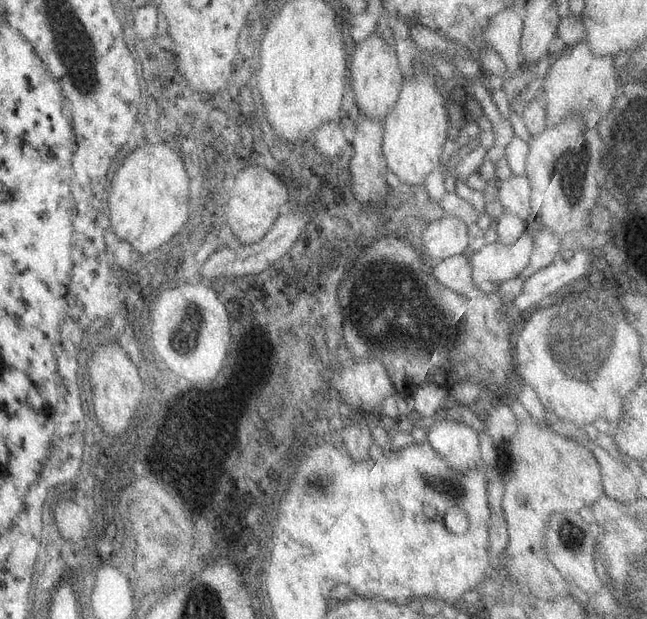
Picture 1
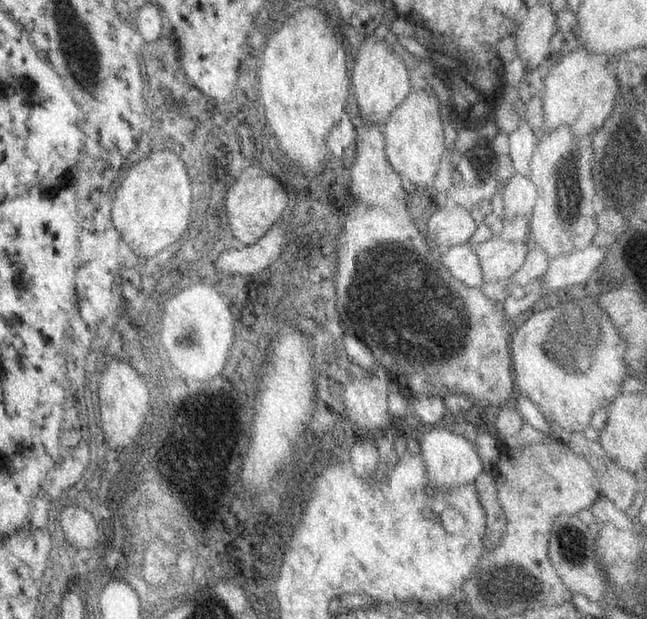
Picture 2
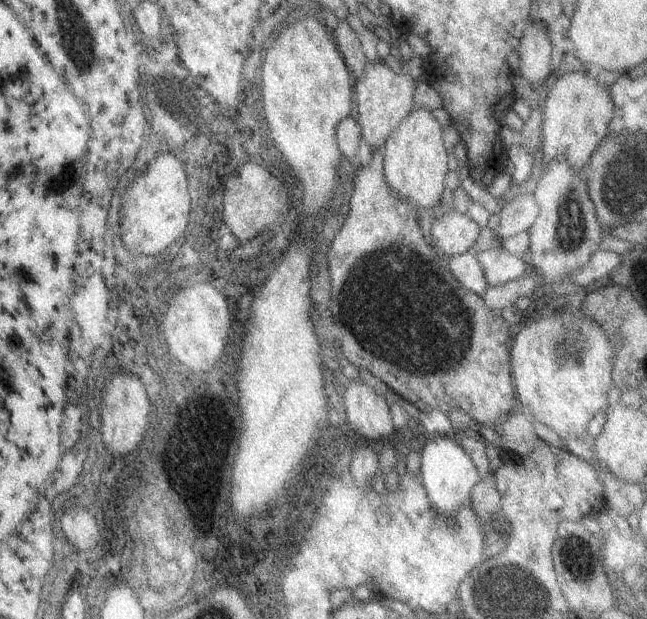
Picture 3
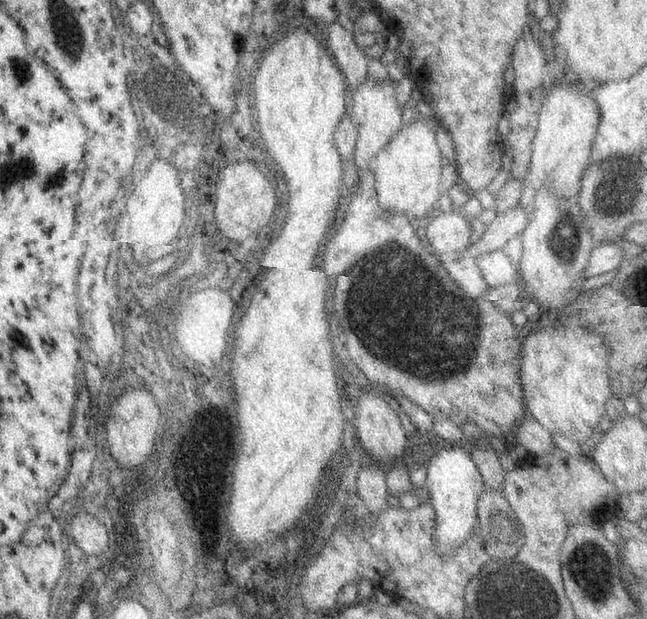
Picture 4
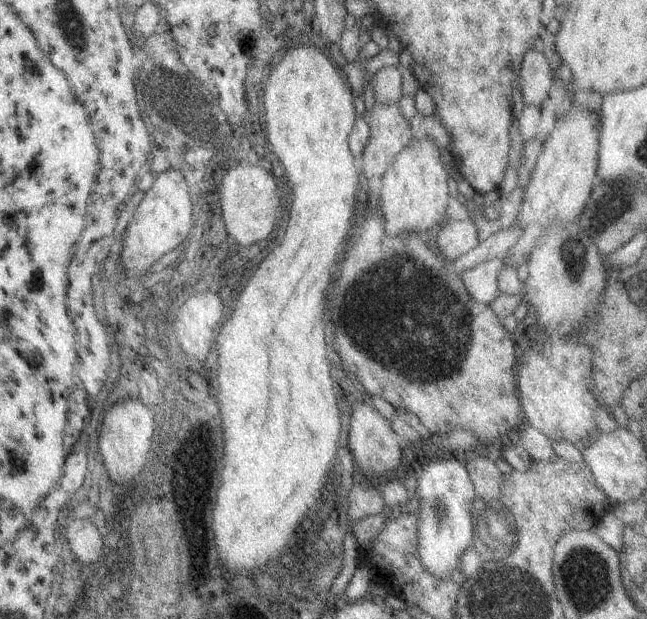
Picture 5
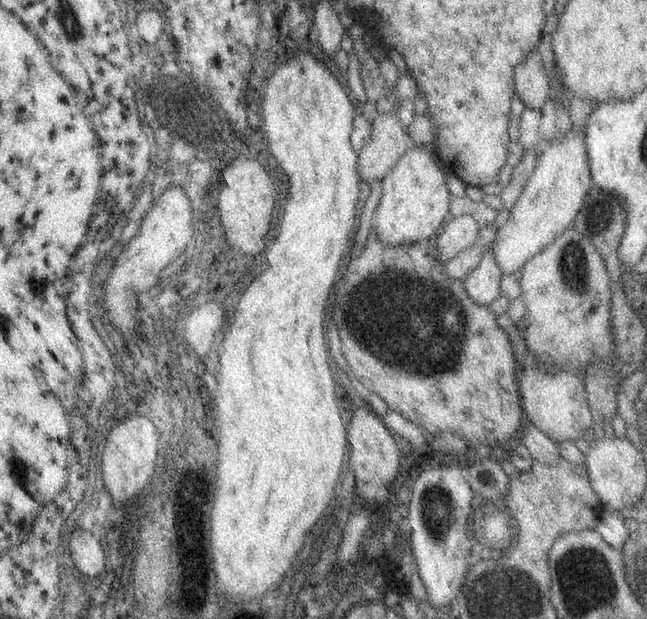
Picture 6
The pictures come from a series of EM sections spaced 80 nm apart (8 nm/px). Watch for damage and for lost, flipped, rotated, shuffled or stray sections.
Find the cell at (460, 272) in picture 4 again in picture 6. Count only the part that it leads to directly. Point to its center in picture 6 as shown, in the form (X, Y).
(482, 285)

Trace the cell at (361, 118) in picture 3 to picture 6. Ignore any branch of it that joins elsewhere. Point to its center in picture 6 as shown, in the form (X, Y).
(387, 137)

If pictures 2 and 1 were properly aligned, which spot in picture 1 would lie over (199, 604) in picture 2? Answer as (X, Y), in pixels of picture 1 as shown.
(194, 605)

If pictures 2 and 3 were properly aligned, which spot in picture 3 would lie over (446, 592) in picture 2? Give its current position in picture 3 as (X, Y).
(447, 597)

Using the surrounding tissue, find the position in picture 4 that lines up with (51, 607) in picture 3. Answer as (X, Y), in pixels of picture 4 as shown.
(58, 607)

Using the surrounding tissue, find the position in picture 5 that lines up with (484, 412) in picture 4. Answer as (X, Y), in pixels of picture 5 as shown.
(477, 412)

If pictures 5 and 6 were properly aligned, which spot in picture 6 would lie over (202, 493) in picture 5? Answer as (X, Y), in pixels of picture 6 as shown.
(205, 499)

